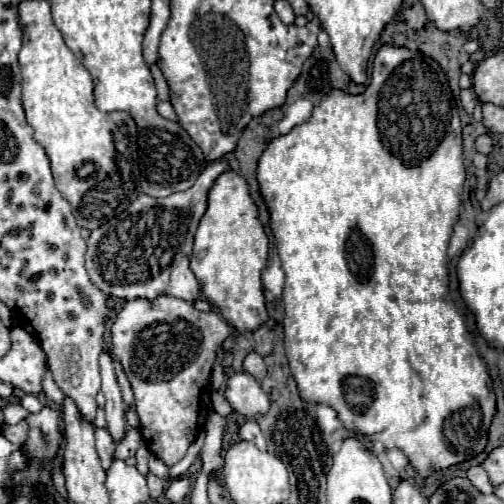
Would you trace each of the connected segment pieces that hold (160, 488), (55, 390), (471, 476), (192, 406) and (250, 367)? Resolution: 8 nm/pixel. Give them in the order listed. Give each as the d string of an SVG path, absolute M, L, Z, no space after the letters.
M149 475L147 483L149 483L149 493L151 493L153 499L159 499L165 493L165 481L163 479L159 479L155 475Z
M47 371L45 379L43 379L43 395L45 395L49 401L53 401L53 405L61 411L61 403L63 403L63 399L65 399L65 395L63 395L63 391L55 385L51 371Z
M481 465L471 467L471 469L467 471L467 479L469 479L483 495L493 493L493 485L491 485L491 481L489 481L489 477L487 477L487 473L485 473L485 469L483 469Z
M159 295L157 299L133 299L127 301L125 307L117 313L117 319L111 329L113 341L113 357L121 361L125 375L131 381L137 415L139 415L139 431L143 435L149 451L159 457L167 467L181 461L189 449L189 445L197 439L203 429L209 409L211 409L211 369L217 359L217 349L231 333L229 325L217 311L197 311L191 303Z
M249 353L249 355L245 357L243 367L245 367L245 371L247 371L249 375L253 375L257 381L261 381L261 379L265 377L265 373L267 373L265 361L263 361L263 357L261 357L259 353Z

